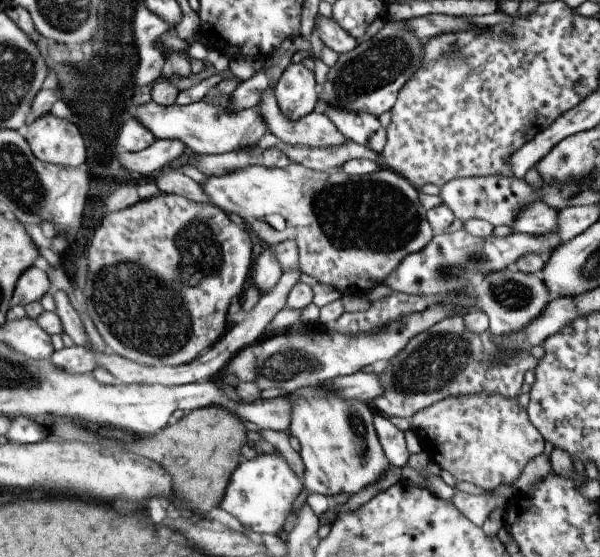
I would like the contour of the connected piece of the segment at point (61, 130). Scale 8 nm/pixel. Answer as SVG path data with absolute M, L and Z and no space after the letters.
M47 113L47 115L43 115L39 119L30 120L24 138L35 157L39 158L39 161L43 161L43 163L62 165L63 167L79 167L87 159L85 141L83 141L81 132L71 120L55 117Z

